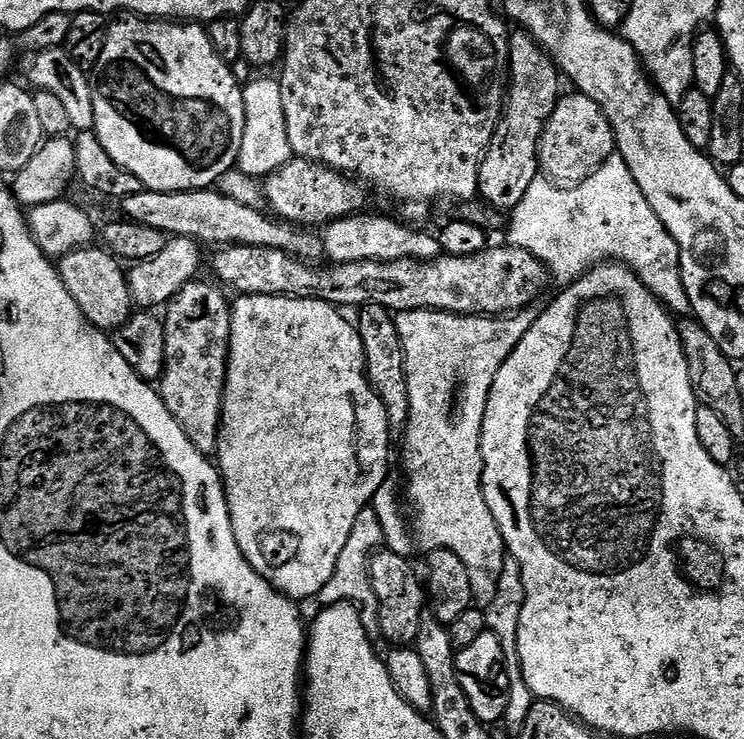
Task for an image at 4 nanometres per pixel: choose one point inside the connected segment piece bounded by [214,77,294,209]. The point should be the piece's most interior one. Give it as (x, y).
(265, 146)

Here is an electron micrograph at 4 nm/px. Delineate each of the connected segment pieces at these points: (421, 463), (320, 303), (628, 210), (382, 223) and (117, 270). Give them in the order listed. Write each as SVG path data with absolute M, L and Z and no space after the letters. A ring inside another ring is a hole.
M426 310L395 313L398 338L402 338L402 350L406 354L406 386L410 390L410 418L402 440L406 490L419 518L414 524L416 544L426 554L446 549L462 559L470 577L473 607L486 610L487 631L500 639L504 655L508 658L516 656L516 632L524 605L524 583L520 565L508 562L505 540L486 504L482 422L486 418L486 402L490 402L490 390L494 386L494 378L498 378L498 370L502 370L506 358L514 354L518 342L526 338L536 317L537 313L532 310L503 316L459 316L453 312Z
M237 295L235 299L231 305L232 325L230 326L230 346L228 347L228 373L226 374L226 382L224 383L224 405L222 406L222 414L220 415L220 433L218 434L214 460L218 465L220 478L224 481L224 493L228 499L228 513L234 526L234 538L238 542L238 546L242 550L242 554L246 558L248 565L267 584L271 584L277 592L287 596L289 600L293 602L301 602L300 600L311 601L322 590L322 586L326 586L326 582L330 582L330 578L338 566L338 554L342 554L342 546L346 546L346 538L350 538L350 530L354 528L354 522L358 518L358 514L362 514L362 510L373 503L377 490L383 487L388 480L386 478L388 476L388 439L390 439L390 433L388 431L388 419L386 418L386 406L382 406L378 394L374 394L374 390L368 381L368 370L364 367L362 338L356 332L355 323L351 319L347 320L344 317L347 315L337 305L328 304L325 300L303 300L302 298L290 298L289 296Z
M613 154L595 174L581 184L569 187L567 192L572 205L564 208L568 204L567 198L554 197L552 221L548 224L548 204L540 200L539 187L526 190L526 198L522 198L520 205L511 213L511 243L523 246L539 260L549 265L557 264L560 268L570 267L576 252L580 256L589 256L592 262L604 262L615 257L619 263L627 264L660 299L660 303L671 309L677 317L691 317L690 298L680 273L678 242L674 242L674 238L662 226L650 202L644 200L642 190L638 182L634 182L624 159ZM547 243L552 244L552 249L548 249Z
M353 214L344 216L341 220L333 220L331 224L323 229L324 255L332 264L366 262L367 260L381 260L382 262L390 262L391 260L434 260L441 255L439 239L433 233L431 236L428 232L415 232L412 229L415 227L409 226L399 219L396 221L390 220L386 216L360 215L364 214Z
M100 246L79 248L61 257L58 267L66 290L70 290L70 298L78 302L82 314L95 328L114 334L133 316L132 291L128 285L125 265L111 252Z

